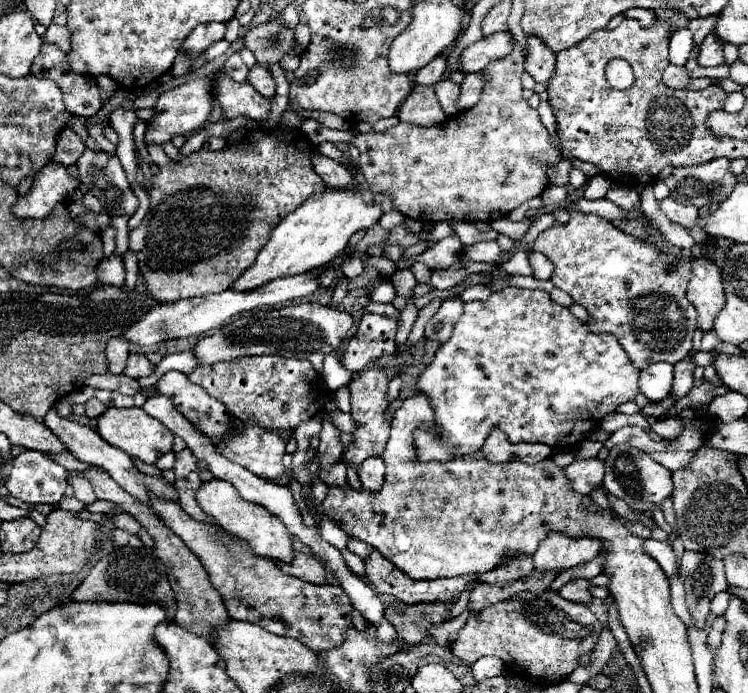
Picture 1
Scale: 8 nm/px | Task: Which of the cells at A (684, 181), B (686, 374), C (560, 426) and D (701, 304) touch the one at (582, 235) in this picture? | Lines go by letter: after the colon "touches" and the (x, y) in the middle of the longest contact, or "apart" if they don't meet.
A: apart
B: touches (682, 358)
C: touches (617, 342)
D: touches (687, 297)

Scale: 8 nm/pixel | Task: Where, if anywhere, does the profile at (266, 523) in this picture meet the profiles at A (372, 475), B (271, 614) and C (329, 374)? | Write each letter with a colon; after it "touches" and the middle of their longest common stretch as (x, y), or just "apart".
A: apart
B: touches (246, 544)
C: apart

